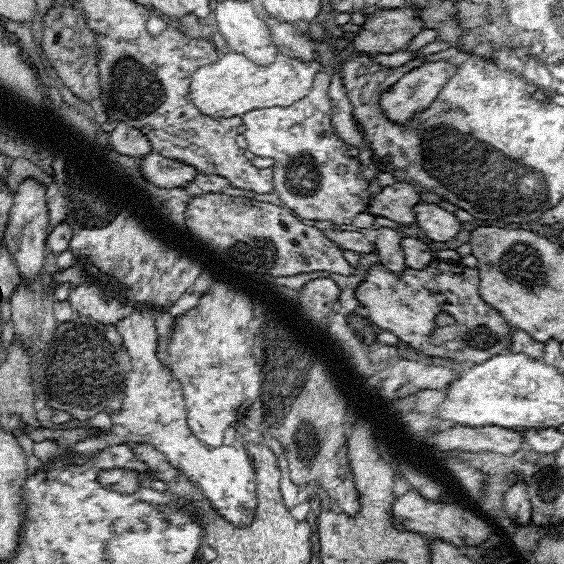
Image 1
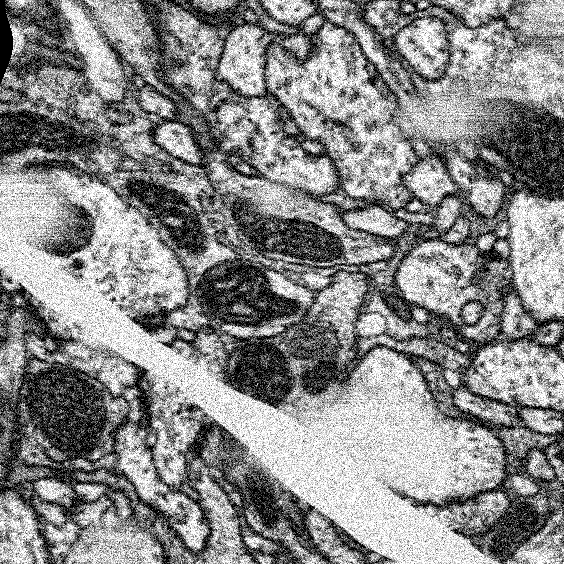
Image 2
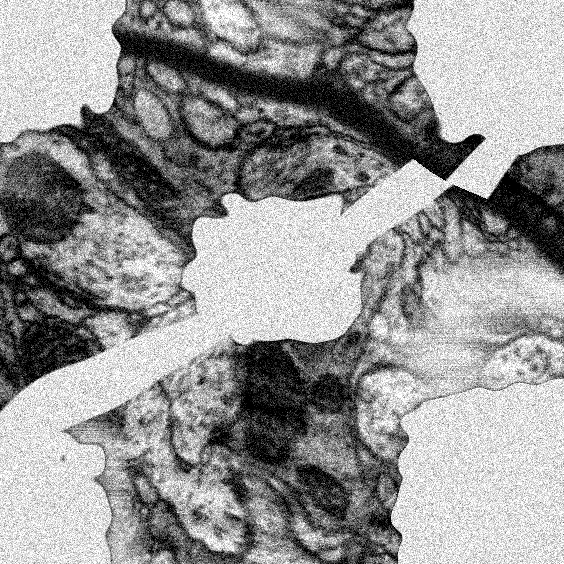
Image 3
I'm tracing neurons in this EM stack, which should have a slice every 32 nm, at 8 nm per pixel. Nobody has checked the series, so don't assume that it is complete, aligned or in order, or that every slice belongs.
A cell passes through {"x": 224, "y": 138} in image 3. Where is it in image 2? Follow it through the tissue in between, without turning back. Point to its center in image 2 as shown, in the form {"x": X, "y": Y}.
{"x": 175, "y": 138}

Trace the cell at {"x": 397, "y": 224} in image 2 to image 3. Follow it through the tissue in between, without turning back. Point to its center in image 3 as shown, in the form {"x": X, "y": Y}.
{"x": 433, "y": 210}

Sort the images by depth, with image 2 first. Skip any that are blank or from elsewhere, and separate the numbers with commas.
2, 1, 3

